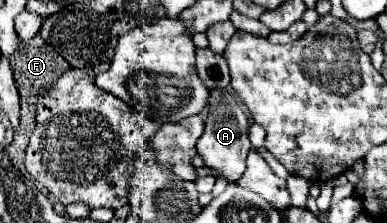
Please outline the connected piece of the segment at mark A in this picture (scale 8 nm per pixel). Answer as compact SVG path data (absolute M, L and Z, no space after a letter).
M213 90L209 96L209 116L205 122L205 132L197 142L197 154L203 158L203 166L213 170L215 178L223 178L229 184L237 184L239 178L243 176L245 158L251 150L247 128L249 128L249 118L241 110L239 102L223 90Z

